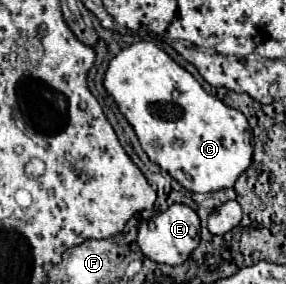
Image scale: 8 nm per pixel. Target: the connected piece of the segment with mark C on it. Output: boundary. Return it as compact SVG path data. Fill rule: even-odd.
M138 42L124 48L108 66L104 76L106 92L116 100L120 112L132 124L142 150L148 158L166 170L182 188L190 192L218 192L224 188L232 188L242 172L252 164L254 146L250 144L250 124L248 118L222 100L208 94L200 82L176 64L164 50L160 50L152 42Z

